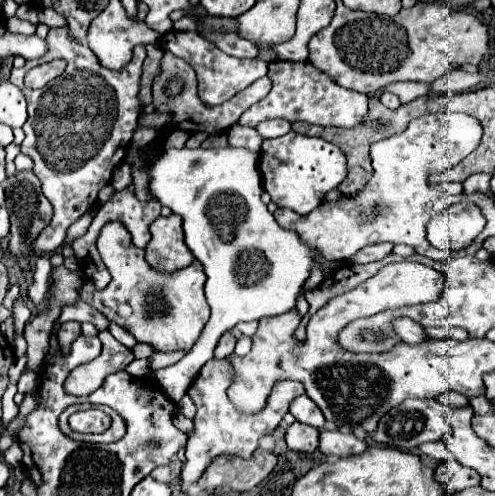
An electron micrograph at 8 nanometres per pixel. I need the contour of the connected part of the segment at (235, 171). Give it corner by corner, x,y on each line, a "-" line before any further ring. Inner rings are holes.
163,148
159,156
149,164
149,190
151,194
161,202
161,206
171,208
171,212
179,214
185,224
185,244
193,252
193,256
203,264
207,282
207,302
211,306
211,318
207,326
203,328
199,340
195,346
185,354
183,360
179,360
173,366
153,370
153,376
157,378
161,390
177,404
191,382
195,380
201,366
213,358
213,350
227,330
231,330
239,322
259,320
263,316
277,316
283,312
289,312
295,308
297,296
305,284
305,280
311,274
313,262
323,264
323,270
333,270
331,262
323,260
307,244
295,236
295,232
289,232
281,228
273,214
267,210
267,206
261,202
261,176
257,168
257,154
249,152
245,148

